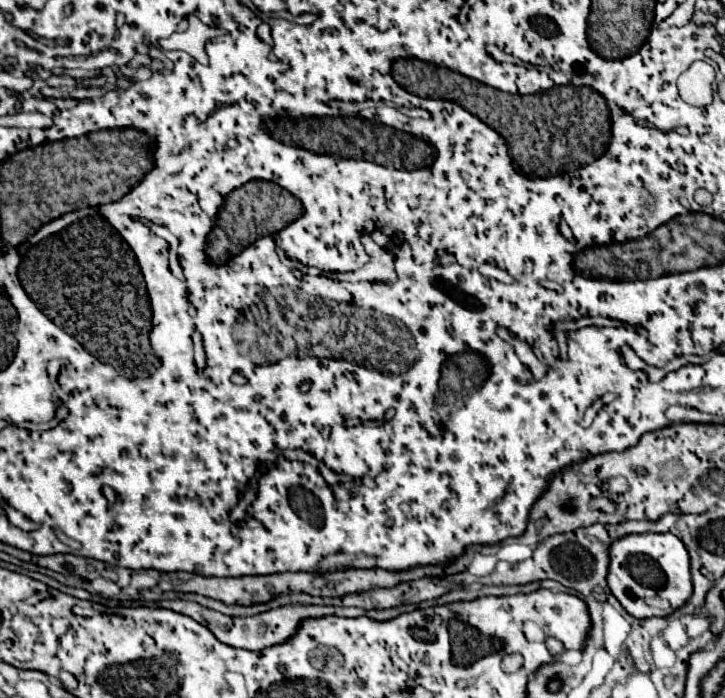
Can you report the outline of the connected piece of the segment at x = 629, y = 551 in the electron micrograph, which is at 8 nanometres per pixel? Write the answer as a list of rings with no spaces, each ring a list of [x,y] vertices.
[[[632,534],[620,538],[610,548],[608,586],[630,616],[640,620],[666,618],[694,594],[690,554],[674,534]]]

